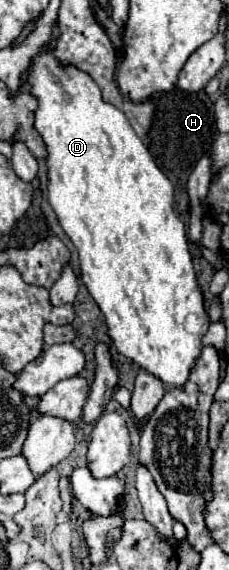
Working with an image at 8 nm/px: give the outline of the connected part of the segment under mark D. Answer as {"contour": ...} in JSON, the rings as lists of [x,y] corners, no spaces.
{"contour":[[[42,51],[32,59],[32,63],[30,63],[30,67],[28,67],[28,71],[24,73],[22,79],[26,79],[32,85],[32,95],[38,99],[34,127],[42,135],[42,139],[46,143],[46,149],[48,149],[48,157],[46,157],[46,163],[48,163],[48,203],[56,211],[62,229],[66,231],[66,235],[70,237],[70,241],[74,243],[74,247],[78,251],[82,281],[84,281],[88,293],[92,295],[92,299],[96,301],[96,305],[100,307],[100,311],[106,317],[108,335],[110,335],[110,339],[114,343],[114,349],[122,357],[128,357],[128,361],[132,361],[136,367],[148,371],[150,375],[160,379],[164,385],[184,387],[192,367],[196,365],[196,359],[200,359],[202,337],[208,331],[210,319],[208,319],[208,315],[204,311],[204,299],[202,299],[202,291],[198,287],[198,279],[196,279],[196,271],[194,271],[194,263],[192,263],[192,255],[190,255],[190,247],[188,247],[186,229],[184,229],[184,223],[178,219],[178,215],[174,211],[174,187],[172,187],[172,183],[158,169],[158,165],[154,163],[150,151],[144,147],[144,143],[138,139],[138,135],[130,127],[126,115],[120,109],[116,109],[114,105],[102,101],[100,89],[90,79],[90,75],[86,75],[84,71],[80,71],[76,67],[62,67],[58,59],[54,59],[48,51]]]}

